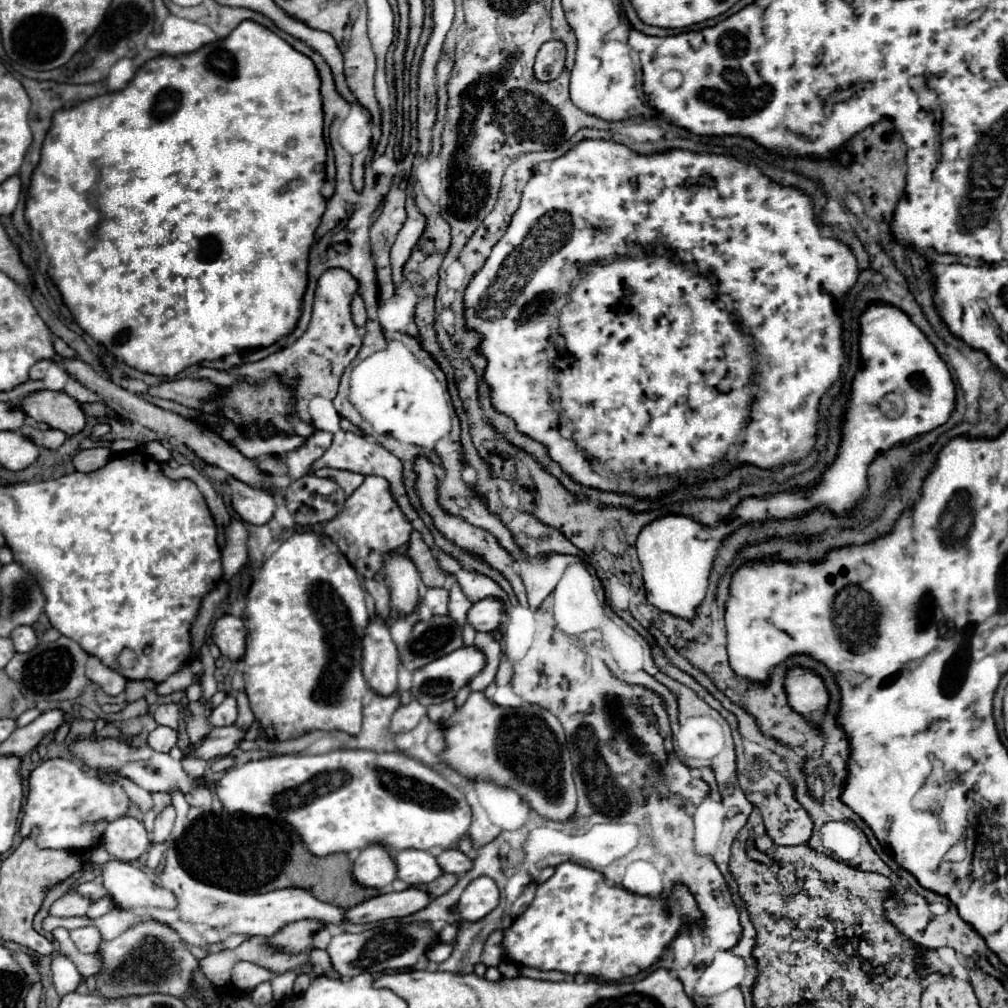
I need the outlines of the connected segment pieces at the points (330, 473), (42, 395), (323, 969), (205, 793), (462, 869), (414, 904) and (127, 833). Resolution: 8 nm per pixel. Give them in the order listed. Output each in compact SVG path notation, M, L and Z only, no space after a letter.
M319 469L315 471L317 477L327 477L327 479L333 479L335 483L339 483L339 487L343 487L345 495L349 497L365 479L365 475L359 475L359 473L351 473L351 471L341 471L341 469Z
M35 391L21 401L21 409L33 421L47 423L67 435L77 435L87 425L87 415L81 405L63 391Z
M311 947L309 949L309 957L307 957L307 963L311 967L311 971L307 973L309 977L319 977L319 975L327 975L327 979L339 979L339 973L331 967L331 959L327 955L325 949L317 949L317 947Z
M195 785L195 787L191 787L191 791L187 791L185 799L187 799L189 805L209 809L209 807L211 807L211 789L209 789L209 787L199 787L199 785Z
M449 849L449 851L443 851L437 855L437 863L443 867L445 873L461 875L461 873L467 873L471 869L473 859L459 849Z
M405 889L401 893L385 893L367 899L365 903L349 909L347 917L353 923L369 923L369 921L381 921L381 919L395 919L395 917L407 917L415 911L421 911L431 903L431 895L423 889Z
M119 817L107 825L101 835L101 845L115 857L127 863L137 861L151 847L151 837L141 821Z

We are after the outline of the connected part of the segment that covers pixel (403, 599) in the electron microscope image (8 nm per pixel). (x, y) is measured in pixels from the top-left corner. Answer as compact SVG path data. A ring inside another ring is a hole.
M387 553L381 573L391 591L391 603L401 613L411 613L419 601L419 573L407 555Z

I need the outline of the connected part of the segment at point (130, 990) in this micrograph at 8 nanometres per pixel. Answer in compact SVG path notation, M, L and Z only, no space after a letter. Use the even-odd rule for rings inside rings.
M139 921L117 939L103 939L97 953L101 955L101 969L95 975L95 995L119 999L119 995L165 993L185 999L195 993L195 971L199 969L199 959L185 947L179 933L161 921Z

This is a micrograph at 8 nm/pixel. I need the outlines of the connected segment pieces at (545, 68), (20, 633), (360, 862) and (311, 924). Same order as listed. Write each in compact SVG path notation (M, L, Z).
M557 39L547 41L535 59L535 77L539 81L551 81L557 79L561 75L561 71L565 69L565 55L567 55L567 47L563 47L563 43L559 43Z
M17 627L13 633L11 633L11 639L13 639L13 645L15 645L15 651L19 653L27 653L27 651L33 651L37 647L37 635L33 631L33 627Z
M369 843L355 859L353 877L365 887L387 889L397 877L395 859L391 859L391 851L387 851L387 847L383 847L381 843Z
M303 919L289 923L287 927L283 927L283 931L277 931L267 939L271 939L275 947L283 947L283 951L305 951L313 941L313 933L321 927L323 925L319 925L315 919Z

